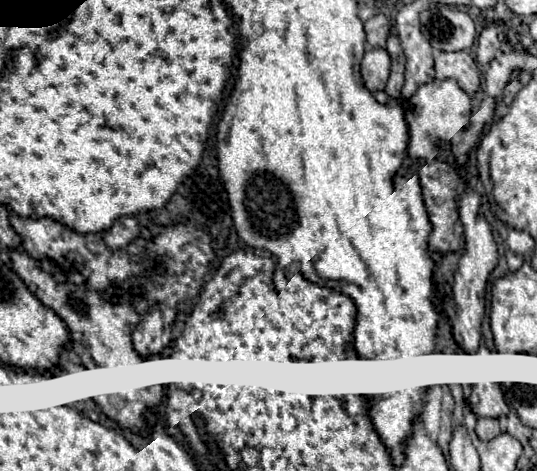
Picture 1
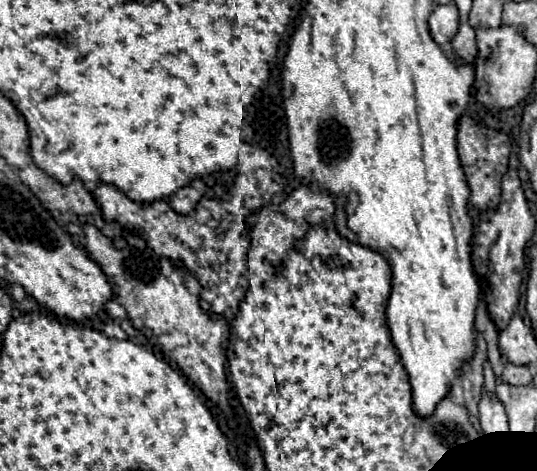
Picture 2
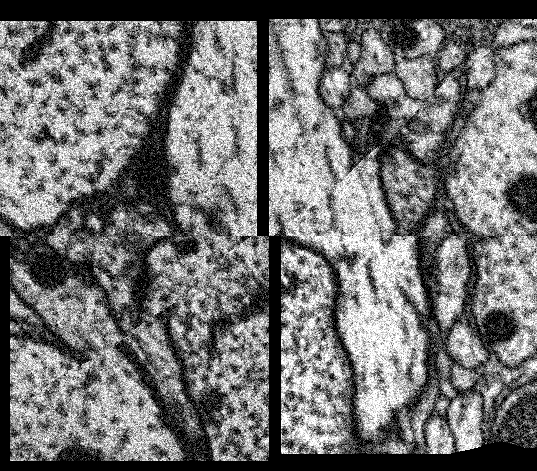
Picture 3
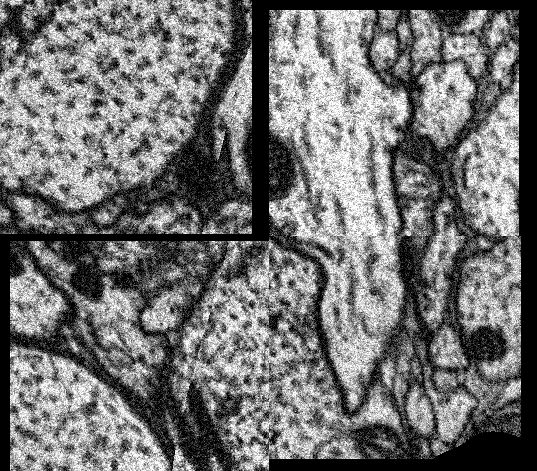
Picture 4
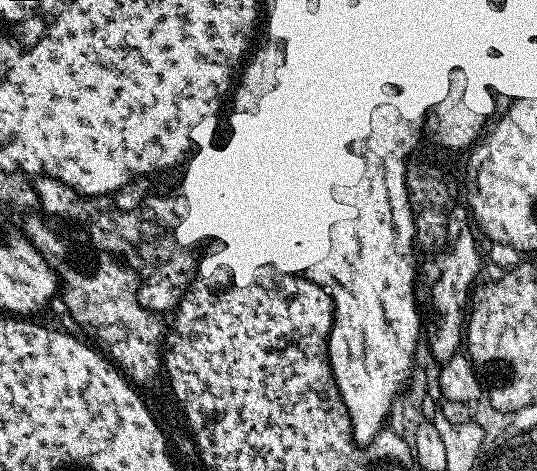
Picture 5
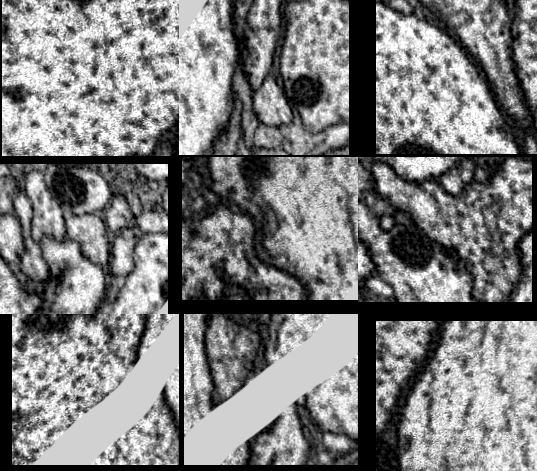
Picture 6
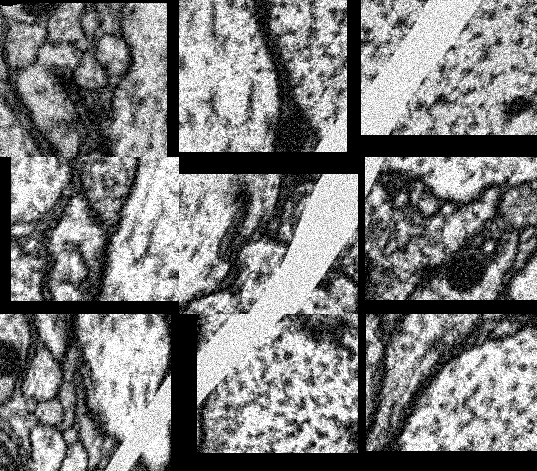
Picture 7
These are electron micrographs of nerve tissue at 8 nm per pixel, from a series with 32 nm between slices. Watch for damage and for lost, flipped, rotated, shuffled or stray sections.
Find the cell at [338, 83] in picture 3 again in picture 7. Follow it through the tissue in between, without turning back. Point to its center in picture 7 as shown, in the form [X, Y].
[112, 51]

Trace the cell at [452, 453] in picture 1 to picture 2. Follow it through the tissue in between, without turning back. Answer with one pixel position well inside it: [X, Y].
[494, 420]

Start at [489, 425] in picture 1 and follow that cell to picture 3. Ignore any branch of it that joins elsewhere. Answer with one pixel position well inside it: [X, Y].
[464, 379]

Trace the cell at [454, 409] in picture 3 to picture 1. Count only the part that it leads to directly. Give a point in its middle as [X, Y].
[498, 457]

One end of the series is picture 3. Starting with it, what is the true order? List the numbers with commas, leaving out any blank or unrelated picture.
3, 7, 6, 2, 5, 4, 1

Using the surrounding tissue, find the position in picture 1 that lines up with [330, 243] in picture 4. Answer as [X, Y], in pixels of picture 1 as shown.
[361, 277]

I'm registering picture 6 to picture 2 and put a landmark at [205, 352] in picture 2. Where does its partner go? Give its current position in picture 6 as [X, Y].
[487, 30]

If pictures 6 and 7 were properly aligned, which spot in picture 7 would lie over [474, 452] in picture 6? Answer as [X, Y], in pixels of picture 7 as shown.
[202, 132]

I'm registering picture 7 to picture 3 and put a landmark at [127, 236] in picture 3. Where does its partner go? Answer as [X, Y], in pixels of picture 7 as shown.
[388, 242]

